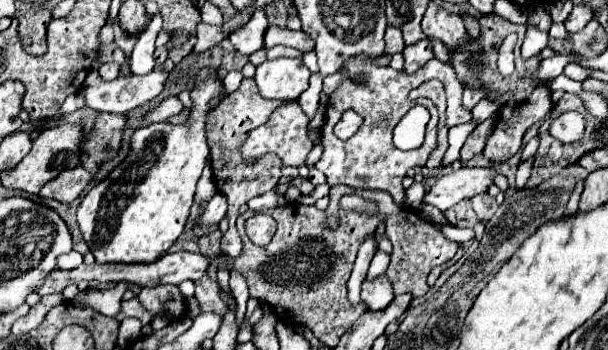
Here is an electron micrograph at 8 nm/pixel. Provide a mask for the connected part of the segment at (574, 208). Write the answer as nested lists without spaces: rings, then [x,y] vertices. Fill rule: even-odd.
[[[579,181],[576,184],[574,190],[570,194],[569,201],[567,203],[565,212],[563,213],[562,216],[564,216],[564,217],[571,216],[571,215],[578,212],[580,197],[581,197],[581,194],[583,192],[583,188],[584,188],[584,182]]]

